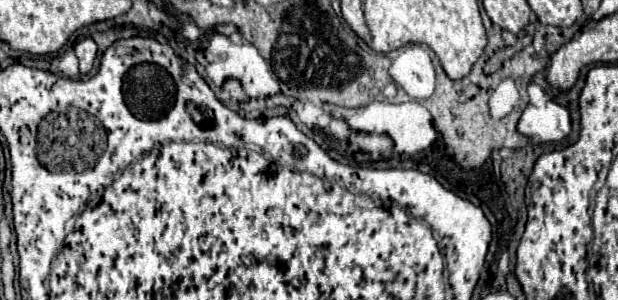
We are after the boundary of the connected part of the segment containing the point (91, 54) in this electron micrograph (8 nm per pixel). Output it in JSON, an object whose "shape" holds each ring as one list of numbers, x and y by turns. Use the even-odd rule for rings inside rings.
{"shape":[[84,38,80,40,76,46,74,46,74,54,80,62,80,72,82,74,88,74,94,66,94,60,96,60,96,42,92,38]]}

